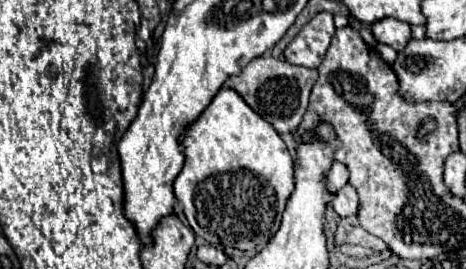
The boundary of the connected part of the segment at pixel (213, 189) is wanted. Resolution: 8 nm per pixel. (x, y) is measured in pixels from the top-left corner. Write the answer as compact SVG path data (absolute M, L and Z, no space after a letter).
M222 87L200 117L186 129L182 137L182 151L184 165L174 181L174 193L198 237L208 243L252 251L258 245L264 245L280 229L282 213L294 191L294 161L276 129L250 109L232 87Z

